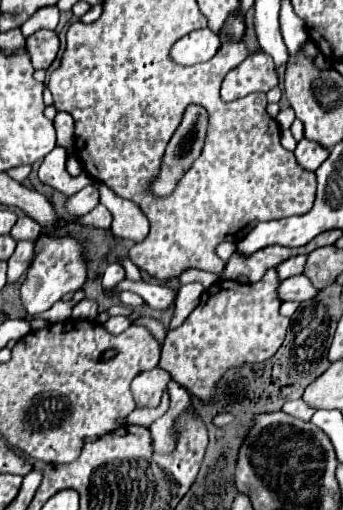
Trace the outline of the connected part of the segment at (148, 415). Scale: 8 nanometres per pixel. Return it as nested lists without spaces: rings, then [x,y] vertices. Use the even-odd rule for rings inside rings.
[[[164,390],[164,396],[162,396],[162,402],[158,404],[158,408],[146,408],[144,412],[132,412],[126,418],[126,422],[128,424],[138,424],[138,426],[150,426],[156,418],[160,418],[166,412],[166,406],[168,406],[168,394]]]

